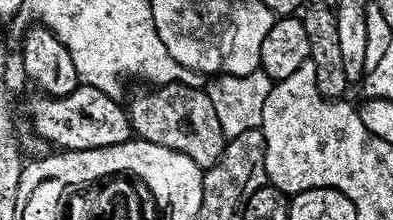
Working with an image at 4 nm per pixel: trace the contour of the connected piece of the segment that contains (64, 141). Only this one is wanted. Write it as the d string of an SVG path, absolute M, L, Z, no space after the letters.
M81 84L65 96L36 94L28 104L28 112L32 115L33 130L42 139L56 144L52 146L57 149L73 152L98 146L118 146L133 139L132 120L120 102L117 97L102 94L102 90L94 90L94 86Z

